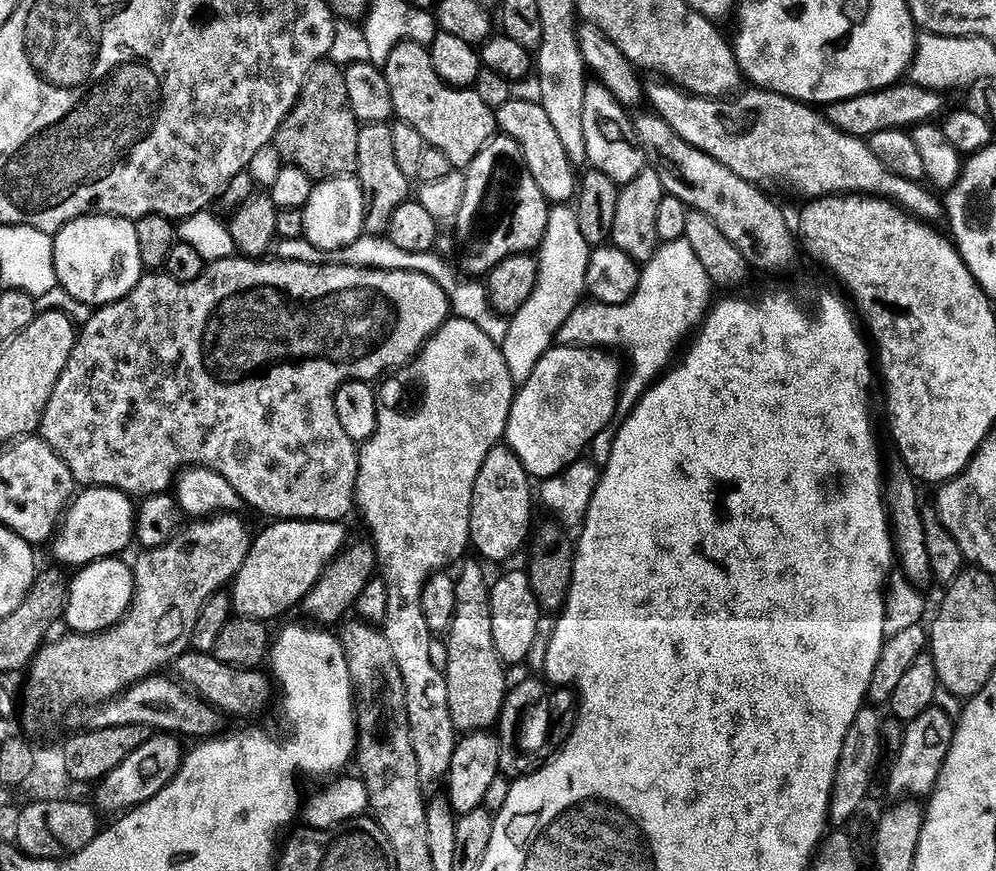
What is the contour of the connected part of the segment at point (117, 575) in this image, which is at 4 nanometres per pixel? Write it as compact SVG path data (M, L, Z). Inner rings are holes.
M113 558L85 564L71 577L62 620L64 624L68 623L72 627L69 629L73 633L104 632L107 628L113 628L128 613L136 583L132 577L132 568L124 565L122 561L123 559Z

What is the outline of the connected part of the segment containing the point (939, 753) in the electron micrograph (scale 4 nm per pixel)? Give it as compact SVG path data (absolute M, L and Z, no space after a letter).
M933 706L908 722L903 730L904 741L900 744L900 753L896 756L888 788L896 798L927 798L931 796L942 774L942 766L950 754L950 746L956 733L953 717L948 717L940 706Z

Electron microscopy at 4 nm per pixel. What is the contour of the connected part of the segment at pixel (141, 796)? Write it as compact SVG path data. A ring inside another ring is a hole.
M154 734L149 740L142 742L142 746L138 746L138 750L134 750L134 754L130 754L130 758L126 758L126 762L118 766L118 770L114 770L105 780L95 785L96 811L101 814L123 814L142 803L150 802L179 772L186 753L185 746L179 743L181 741L171 734Z

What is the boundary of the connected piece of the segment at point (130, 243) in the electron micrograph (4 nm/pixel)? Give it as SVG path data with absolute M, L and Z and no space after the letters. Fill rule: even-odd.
M79 216L76 220L63 225L55 233L52 245L54 246L54 270L56 283L61 289L65 288L80 304L103 306L113 304L122 299L138 282L145 279L146 269L139 254L138 230L131 220L123 220L117 216Z

